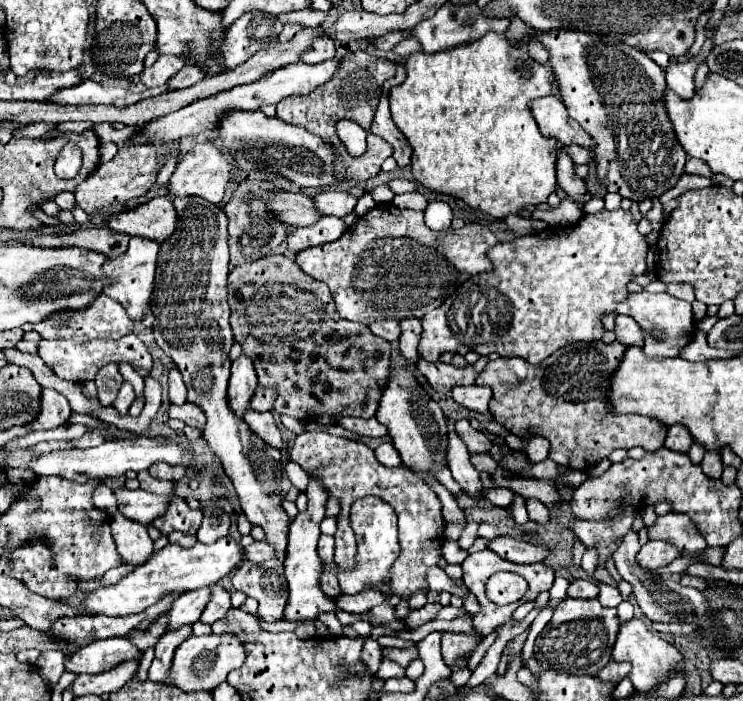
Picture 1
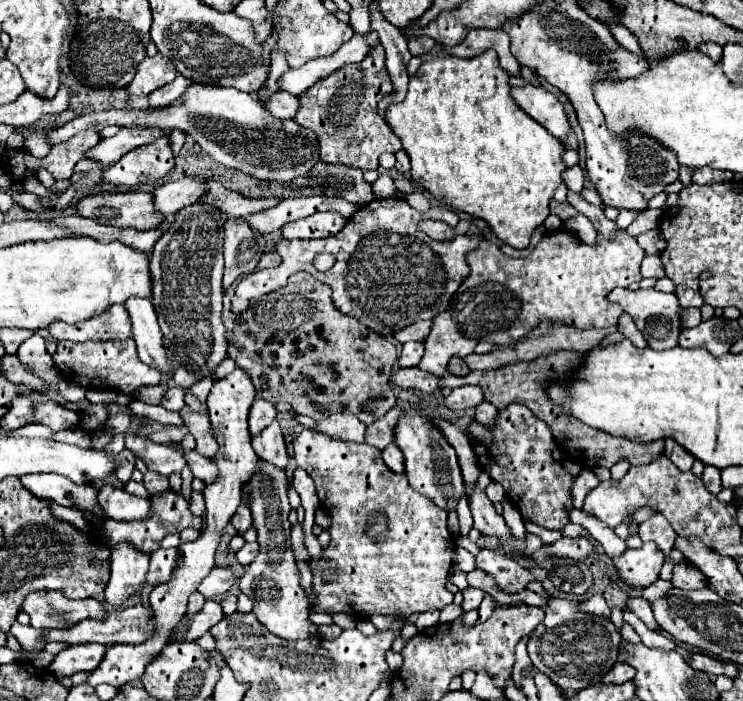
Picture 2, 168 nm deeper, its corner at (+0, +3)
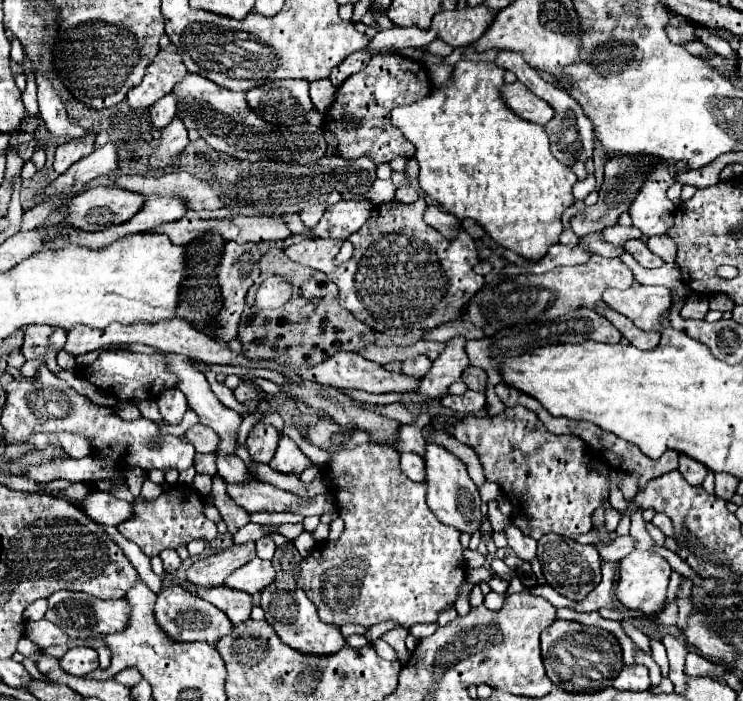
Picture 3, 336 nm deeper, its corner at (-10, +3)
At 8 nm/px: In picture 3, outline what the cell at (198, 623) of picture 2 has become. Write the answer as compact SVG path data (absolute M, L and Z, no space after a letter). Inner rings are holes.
M178 585L164 587L162 593L158 595L156 619L158 619L158 625L166 633L170 633L170 637L176 641L204 641L210 645L216 645L216 641L226 637L226 633L230 633L230 629L234 627L230 619L226 617L226 613L222 613L218 607L206 603L200 597L190 595L186 589Z

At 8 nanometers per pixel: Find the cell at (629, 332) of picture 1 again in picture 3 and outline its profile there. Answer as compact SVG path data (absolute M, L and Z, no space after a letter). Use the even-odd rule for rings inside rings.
M608 309L606 311L606 319L610 323L616 325L616 329L638 349L654 349L658 347L658 341L660 341L660 335L658 333L650 333L650 331L642 331L638 329L630 319L618 315L614 309Z

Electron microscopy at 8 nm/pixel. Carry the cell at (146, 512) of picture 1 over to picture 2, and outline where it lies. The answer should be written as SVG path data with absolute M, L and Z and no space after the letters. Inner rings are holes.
M104 485L100 489L98 503L104 509L104 513L116 521L144 519L148 517L148 513L152 513L150 497L138 497L112 485Z

